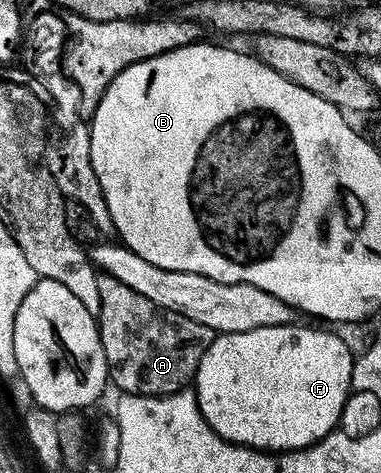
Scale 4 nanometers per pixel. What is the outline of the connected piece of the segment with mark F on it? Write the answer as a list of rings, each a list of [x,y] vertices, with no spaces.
[[[302,325],[252,328],[252,332],[218,334],[214,339],[214,343],[208,348],[208,352],[204,352],[198,370],[192,379],[192,389],[194,395],[198,398],[198,407],[204,416],[204,420],[208,420],[210,427],[224,440],[235,442],[237,446],[250,446],[254,450],[285,452],[288,450],[303,450],[306,446],[311,446],[313,442],[320,441],[324,436],[335,433],[340,420],[340,412],[344,408],[344,400],[352,392],[350,381],[352,380],[355,355],[350,354],[349,344],[340,335],[333,334],[330,330],[317,330],[314,326]]]

